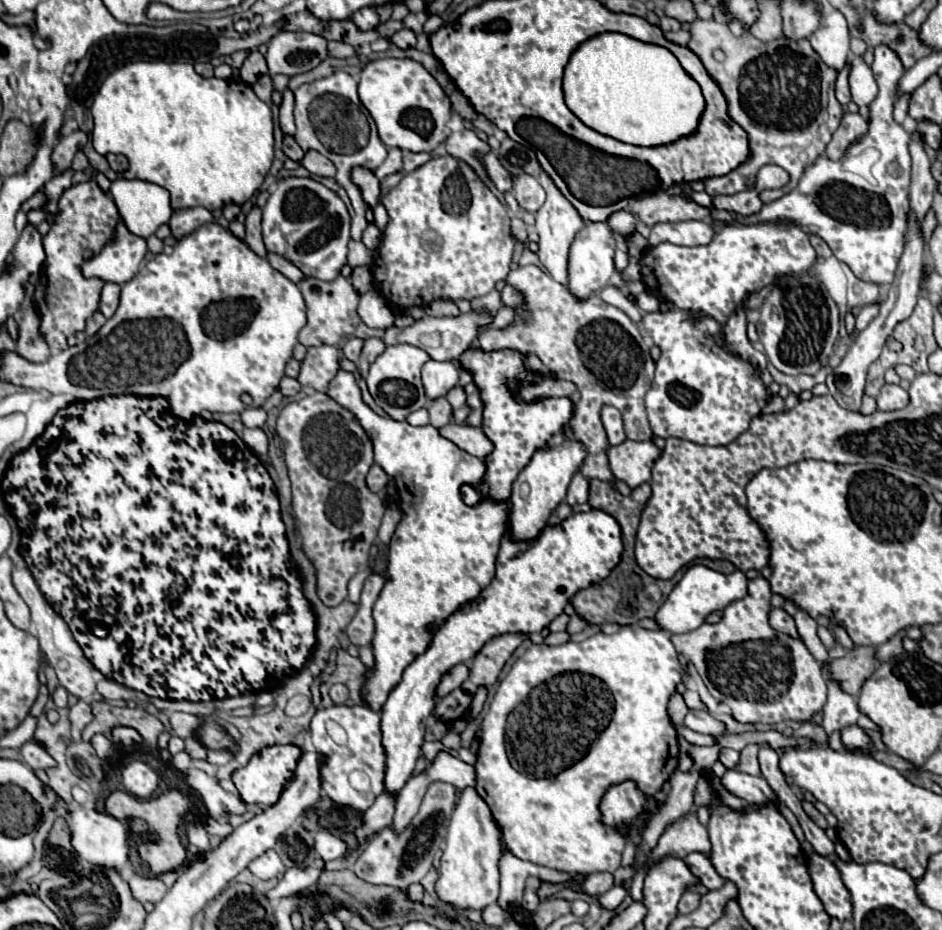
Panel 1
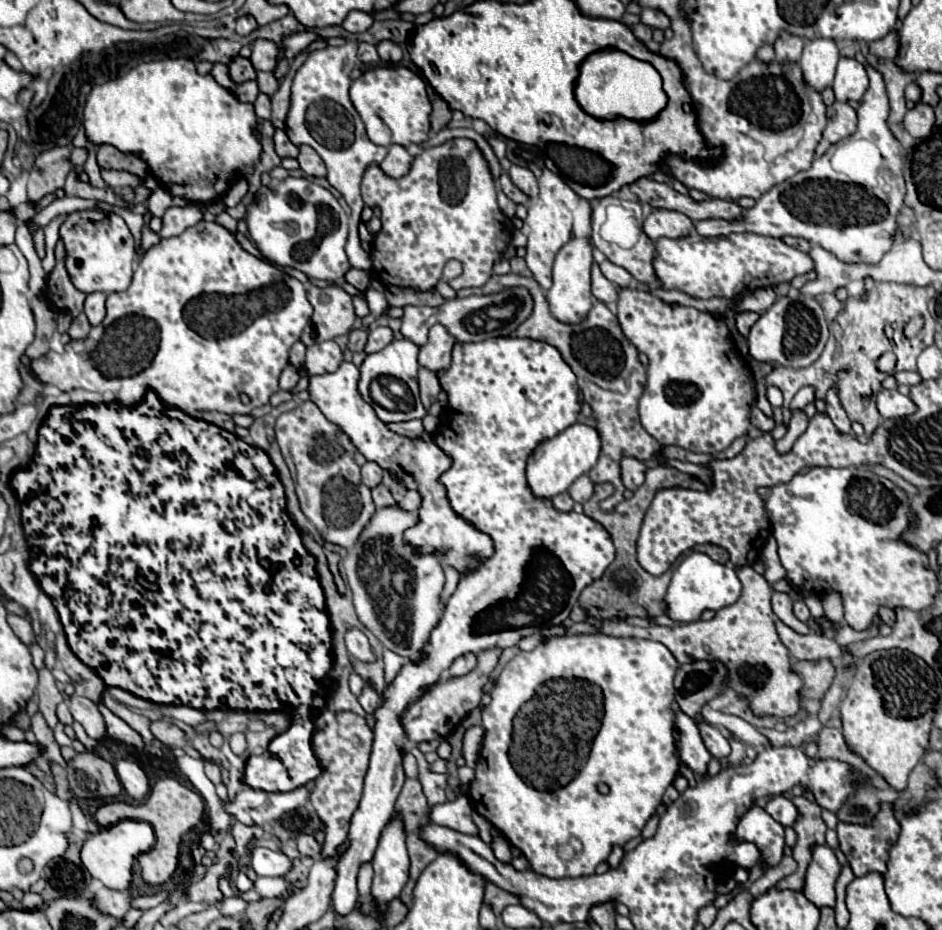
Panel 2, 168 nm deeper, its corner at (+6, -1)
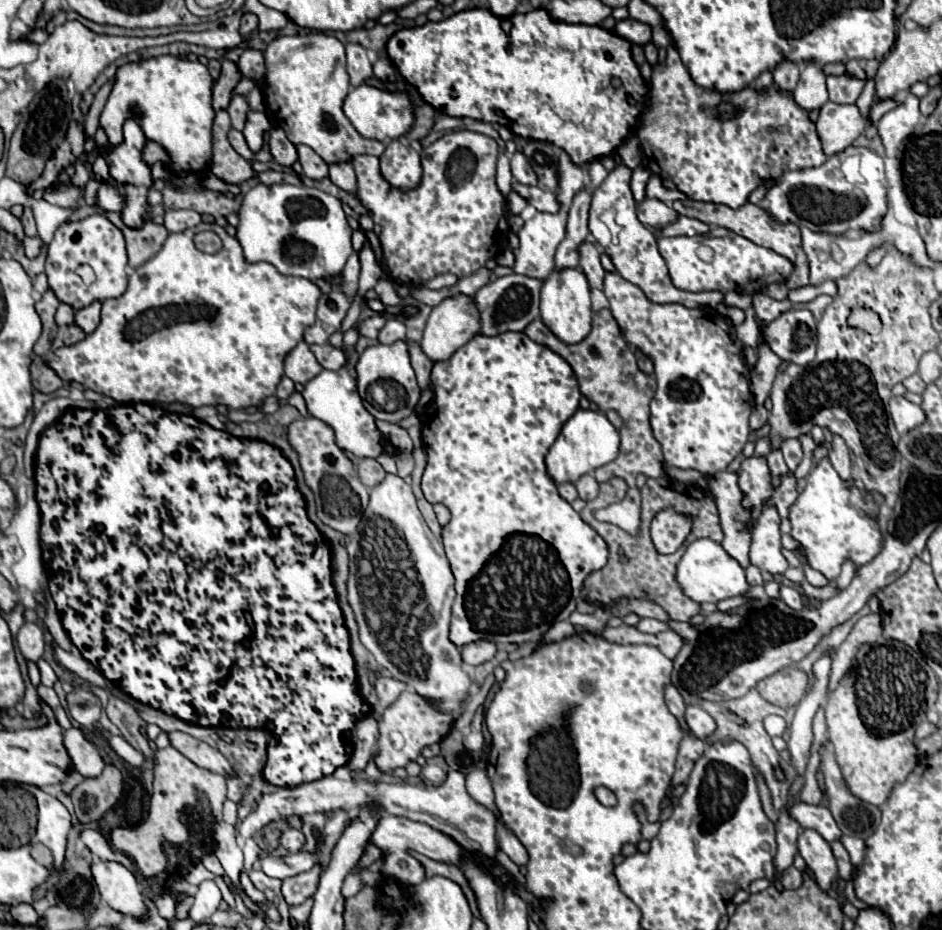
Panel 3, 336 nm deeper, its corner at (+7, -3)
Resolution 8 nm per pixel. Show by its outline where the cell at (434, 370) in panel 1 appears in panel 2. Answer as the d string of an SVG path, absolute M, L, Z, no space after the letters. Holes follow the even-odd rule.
M434 324L428 334L428 342L420 346L418 364L432 372L446 370L450 366L450 354L454 344L456 344L456 338L452 338L452 334L448 334L444 326Z

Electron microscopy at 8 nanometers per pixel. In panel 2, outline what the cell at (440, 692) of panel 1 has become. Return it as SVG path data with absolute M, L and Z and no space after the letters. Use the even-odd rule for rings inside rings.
M464 654L460 658L456 658L456 662L452 662L450 666L450 676L462 676L468 674L470 670L476 668L476 656L474 654Z

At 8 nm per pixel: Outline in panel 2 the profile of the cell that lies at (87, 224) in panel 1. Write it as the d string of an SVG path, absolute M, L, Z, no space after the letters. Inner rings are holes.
M58 242L56 244L56 266L48 276L48 290L46 296L48 300L54 304L54 308L70 312L72 316L78 316L82 312L82 304L84 304L84 292L76 290L76 286L72 286L68 272L64 268L64 244Z

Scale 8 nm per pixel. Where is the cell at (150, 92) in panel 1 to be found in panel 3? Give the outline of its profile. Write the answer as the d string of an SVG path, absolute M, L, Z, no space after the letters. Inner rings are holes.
M157 56L125 64L117 70L113 90L101 112L101 128L109 142L119 146L123 142L123 124L135 118L143 128L147 140L157 142L169 156L169 168L173 174L191 172L203 178L211 170L213 158L213 118L211 106L213 78L207 66L199 62L181 60L175 56Z

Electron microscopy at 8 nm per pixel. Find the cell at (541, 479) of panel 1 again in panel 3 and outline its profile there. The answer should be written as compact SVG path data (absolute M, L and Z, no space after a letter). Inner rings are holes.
M579 408L567 420L567 424L563 424L563 432L559 434L559 438L545 456L547 474L555 484L565 484L565 482L573 484L581 476L611 462L617 456L617 452L619 452L619 434L613 428L613 424L605 418L605 414Z

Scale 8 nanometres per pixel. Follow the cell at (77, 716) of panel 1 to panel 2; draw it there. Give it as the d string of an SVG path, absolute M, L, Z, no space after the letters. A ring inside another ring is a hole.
M74 694L68 700L68 708L70 708L74 720L84 726L84 730L90 738L102 740L106 736L106 722L104 722L102 714L98 712L98 706L92 700Z

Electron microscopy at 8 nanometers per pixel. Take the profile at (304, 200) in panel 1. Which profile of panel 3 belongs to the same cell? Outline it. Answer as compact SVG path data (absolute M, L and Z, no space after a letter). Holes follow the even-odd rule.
M257 184L251 188L243 204L239 208L239 226L237 226L237 240L243 246L243 254L247 262L269 262L273 264L281 274L301 276L307 280L317 278L335 278L341 274L347 258L353 254L351 246L351 226L347 224L347 216L341 208L341 202L317 188L309 186L291 186L291 184L275 184L265 186Z

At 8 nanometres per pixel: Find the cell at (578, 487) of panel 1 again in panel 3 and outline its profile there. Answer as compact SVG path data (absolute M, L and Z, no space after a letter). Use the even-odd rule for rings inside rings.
M591 474L581 476L581 478L575 482L575 488L577 488L581 500L595 500L595 496L599 494L599 484L595 482L595 478L593 478Z

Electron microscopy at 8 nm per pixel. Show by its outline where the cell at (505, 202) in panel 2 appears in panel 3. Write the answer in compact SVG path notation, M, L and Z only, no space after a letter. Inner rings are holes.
M501 152L499 153L496 166L496 184L498 189L505 197L511 191L513 180L510 160L505 152Z

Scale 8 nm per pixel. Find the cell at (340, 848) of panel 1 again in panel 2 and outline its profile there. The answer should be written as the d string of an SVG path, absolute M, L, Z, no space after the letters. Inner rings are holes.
M300 834L296 838L296 842L298 842L298 852L302 856L310 856L310 858L318 858L320 856L320 844L314 840L314 836Z

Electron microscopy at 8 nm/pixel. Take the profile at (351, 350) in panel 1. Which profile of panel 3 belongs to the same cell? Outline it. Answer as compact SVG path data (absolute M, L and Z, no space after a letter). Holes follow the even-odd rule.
M373 316L373 318L367 318L361 326L359 326L359 336L365 336L365 338L371 338L375 340L379 330L383 328L385 324L385 318L383 316Z

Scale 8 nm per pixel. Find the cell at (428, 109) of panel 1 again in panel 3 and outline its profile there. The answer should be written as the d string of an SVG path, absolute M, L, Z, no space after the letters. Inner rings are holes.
M361 84L361 86L351 88L349 94L345 96L343 110L361 136L373 138L379 142L399 140L401 136L405 136L413 128L413 120L415 120L413 102L407 92L387 92L387 90L369 86L369 84Z

